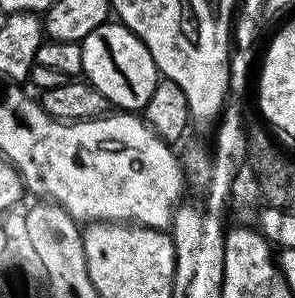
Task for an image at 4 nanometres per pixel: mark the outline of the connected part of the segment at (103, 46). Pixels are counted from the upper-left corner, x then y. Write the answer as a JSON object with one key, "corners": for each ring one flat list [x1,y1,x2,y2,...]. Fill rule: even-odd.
{"corners":[[107,21,92,29,92,33,88,33,81,44,84,57,82,75,85,82,100,89,111,108,126,113,138,113,145,109,148,97,152,97,152,89,156,89,160,76,158,67,152,61,152,53,148,53,140,37,132,34,122,23]]}

